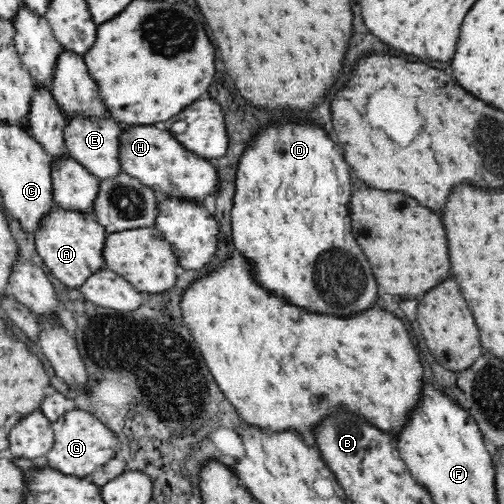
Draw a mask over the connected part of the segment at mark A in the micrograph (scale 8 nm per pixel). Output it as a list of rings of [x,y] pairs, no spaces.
[[[55,202],[36,222],[34,244],[46,266],[58,280],[72,287],[78,287],[91,273],[103,266],[102,248],[107,230],[100,224],[92,210],[64,208]]]

